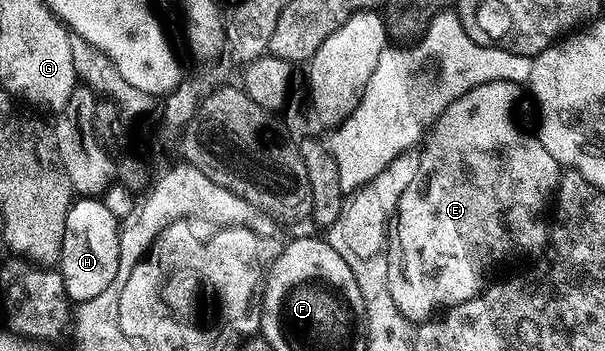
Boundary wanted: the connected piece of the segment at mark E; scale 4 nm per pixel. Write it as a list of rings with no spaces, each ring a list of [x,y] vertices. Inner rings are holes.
[[[490,81],[489,83],[483,83],[482,85],[478,85],[474,89],[470,89],[466,92],[462,97],[458,97],[458,101],[454,101],[444,110],[441,115],[436,118],[435,123],[432,124],[430,130],[426,135],[426,142],[422,147],[422,154],[420,157],[420,164],[418,165],[418,173],[414,177],[414,181],[410,181],[410,185],[408,188],[402,193],[402,197],[398,201],[398,205],[396,206],[396,213],[394,216],[394,243],[395,245],[389,246],[388,249],[388,284],[390,285],[390,297],[394,297],[394,308],[395,310],[400,311],[405,317],[409,319],[410,322],[414,325],[419,325],[435,316],[437,313],[443,313],[448,310],[449,307],[457,307],[458,305],[462,305],[466,301],[470,301],[473,299],[475,295],[479,295],[481,291],[484,290],[486,286],[486,278],[484,279],[484,274],[487,273],[488,267],[492,267],[495,263],[500,263],[504,258],[507,257],[511,251],[525,251],[526,254],[532,255],[535,251],[540,251],[549,246],[550,243],[550,223],[546,218],[544,219],[543,211],[544,206],[549,206],[550,200],[556,194],[556,186],[560,184],[560,177],[562,174],[562,168],[559,163],[554,161],[554,157],[550,157],[550,153],[546,153],[546,149],[541,145],[539,138],[533,137],[532,139],[528,135],[523,135],[522,132],[516,128],[516,123],[512,120],[512,106],[516,103],[516,98],[520,95],[521,88],[517,86],[517,84],[511,83],[510,81]]]

